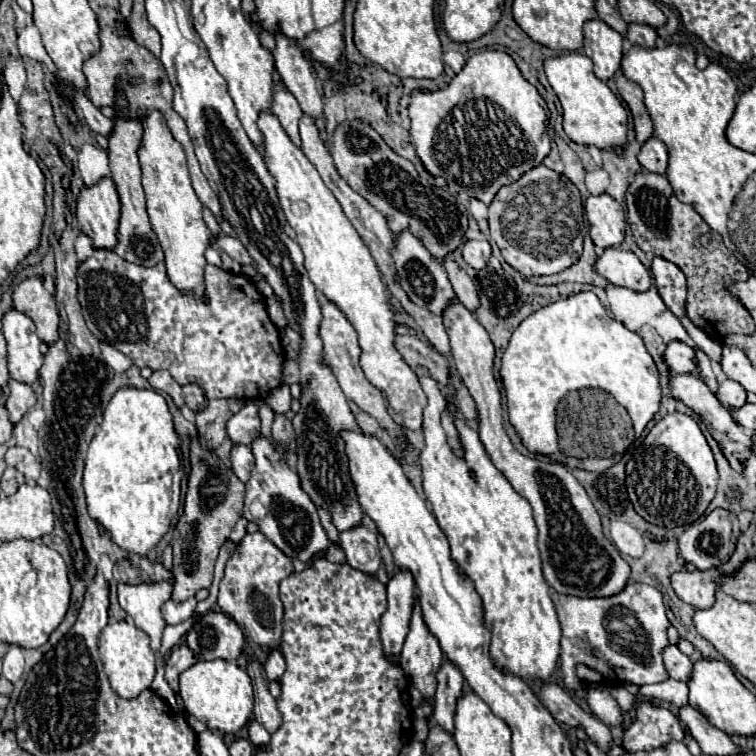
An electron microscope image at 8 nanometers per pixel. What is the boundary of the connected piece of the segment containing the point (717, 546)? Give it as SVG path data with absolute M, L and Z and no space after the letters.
M713 510L705 520L691 524L681 536L679 536L679 552L683 556L685 562L693 564L697 570L709 570L709 568L717 568L719 564L725 564L733 550L735 550L735 542L741 534L739 528L739 520L733 512L729 510Z

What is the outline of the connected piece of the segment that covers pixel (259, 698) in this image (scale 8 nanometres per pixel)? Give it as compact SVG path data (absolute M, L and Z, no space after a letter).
M249 660L249 676L253 680L253 690L255 690L255 720L259 720L269 734L275 734L281 724L281 716L277 710L275 698L269 694L267 684L261 676L261 666L253 660Z

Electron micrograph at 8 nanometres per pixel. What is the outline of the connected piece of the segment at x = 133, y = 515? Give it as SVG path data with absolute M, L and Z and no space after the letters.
M121 388L121 390L117 390L117 394L111 398L109 406L103 412L101 426L97 428L97 432L95 432L91 444L89 444L89 452L87 452L87 460L85 460L85 470L83 470L83 490L85 490L85 498L87 498L87 512L89 512L89 516L111 534L111 540L121 550L131 552L131 554L139 554L139 556L149 556L153 552L153 548L161 542L161 538L167 534L167 530L171 528L171 520L177 516L177 510L179 510L179 504L181 504L179 502L179 482L181 482L183 472L179 470L177 448L179 448L179 438L177 438L175 428L173 428L173 418L171 418L171 412L167 408L165 398L159 392L155 392L155 390L137 390L137 388Z

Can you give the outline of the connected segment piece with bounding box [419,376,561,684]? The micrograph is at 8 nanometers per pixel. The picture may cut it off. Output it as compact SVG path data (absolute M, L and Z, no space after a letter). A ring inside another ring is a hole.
M421 376L419 380L429 400L423 412L425 448L419 458L425 498L441 530L447 534L451 556L475 582L475 590L483 600L485 626L493 634L489 656L505 674L539 680L543 684L557 666L561 626L541 572L537 526L531 504L507 484L507 478L491 464L477 430L471 430L461 418L457 418L455 424L465 448L465 458L457 458L451 452L439 420L441 412L447 408L447 400L433 378ZM469 470L475 472L475 478L471 478Z

